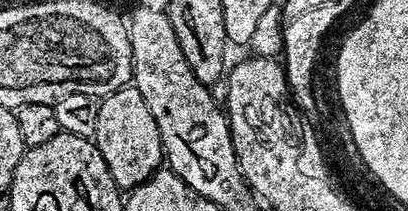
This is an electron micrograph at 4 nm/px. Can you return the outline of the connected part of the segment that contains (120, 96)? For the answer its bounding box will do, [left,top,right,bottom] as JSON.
[93,84,165,192]

